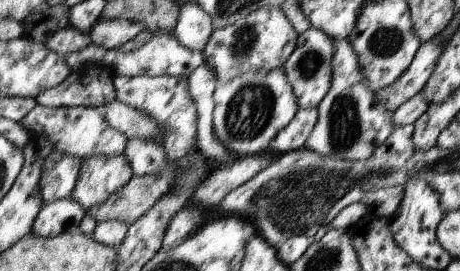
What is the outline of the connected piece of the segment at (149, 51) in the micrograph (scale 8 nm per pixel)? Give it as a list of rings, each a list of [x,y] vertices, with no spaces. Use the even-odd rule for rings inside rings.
[[[174,32],[170,34],[161,34],[158,36],[151,35],[145,43],[137,49],[131,51],[121,51],[120,48],[107,49],[97,44],[89,44],[85,49],[68,53],[66,56],[68,66],[72,70],[78,70],[83,64],[97,64],[111,67],[117,75],[129,76],[185,76],[197,69],[200,65],[205,64],[203,52],[192,50],[179,43]]]

